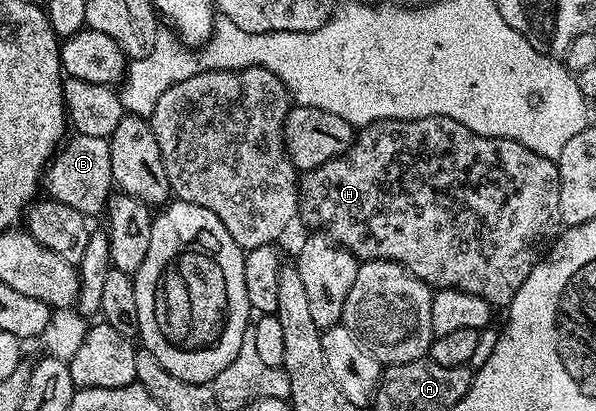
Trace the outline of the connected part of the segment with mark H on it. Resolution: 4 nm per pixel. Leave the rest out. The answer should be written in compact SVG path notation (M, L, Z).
M428 116L418 120L376 120L373 124L364 125L354 135L353 145L342 156L331 158L323 162L323 166L306 171L300 177L299 208L304 215L305 212L309 215L311 223L317 224L313 226L333 224L333 239L356 256L358 261L394 260L434 290L454 288L467 294L479 294L479 298L494 306L508 306L513 301L519 286L527 282L527 274L533 272L563 228L559 214L559 170L556 159L535 154L535 150L509 140L506 136L475 134L467 130L463 122L455 122L455 118L446 116Z

